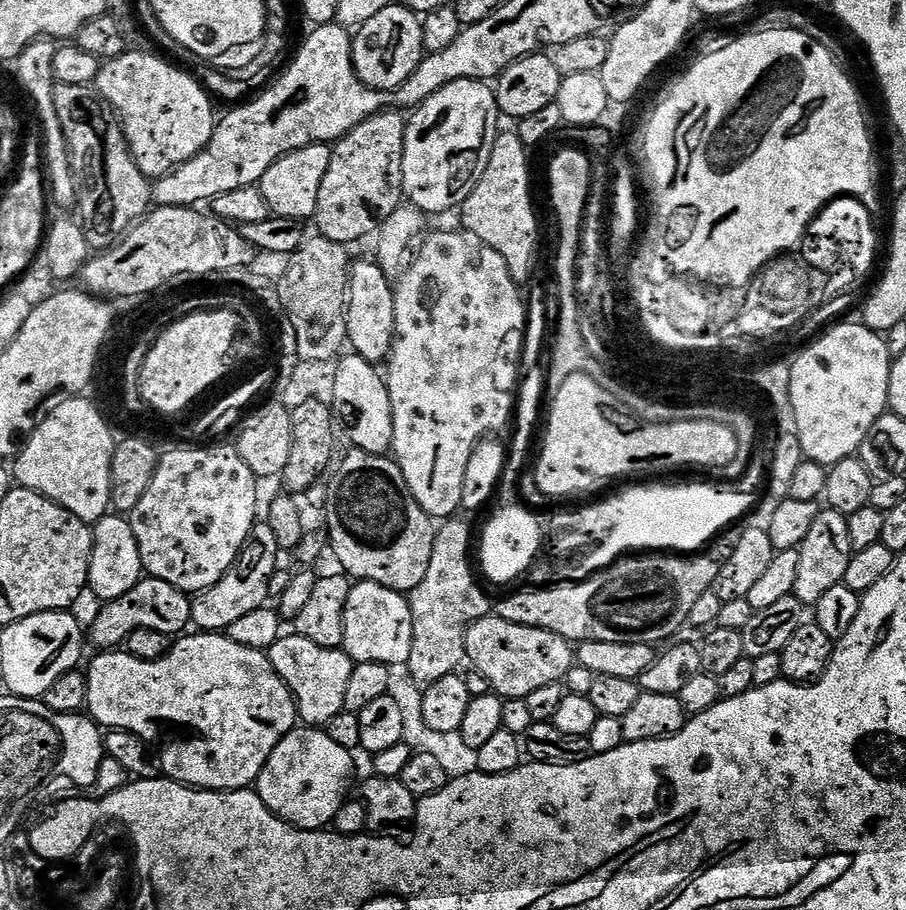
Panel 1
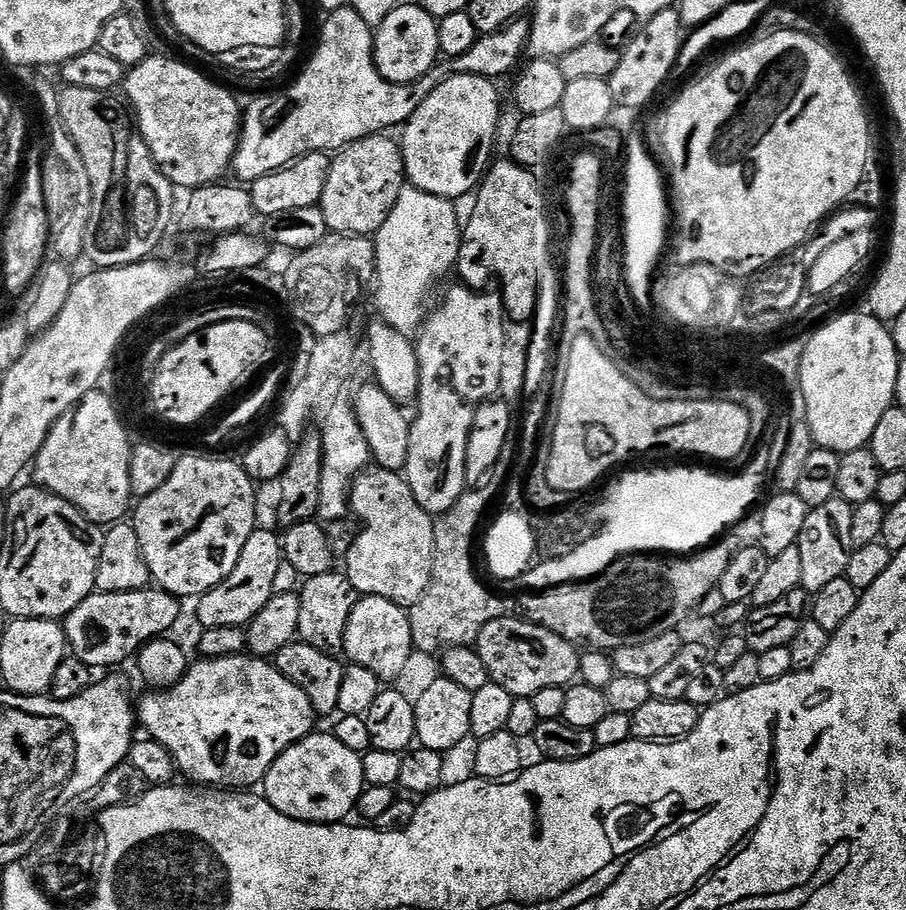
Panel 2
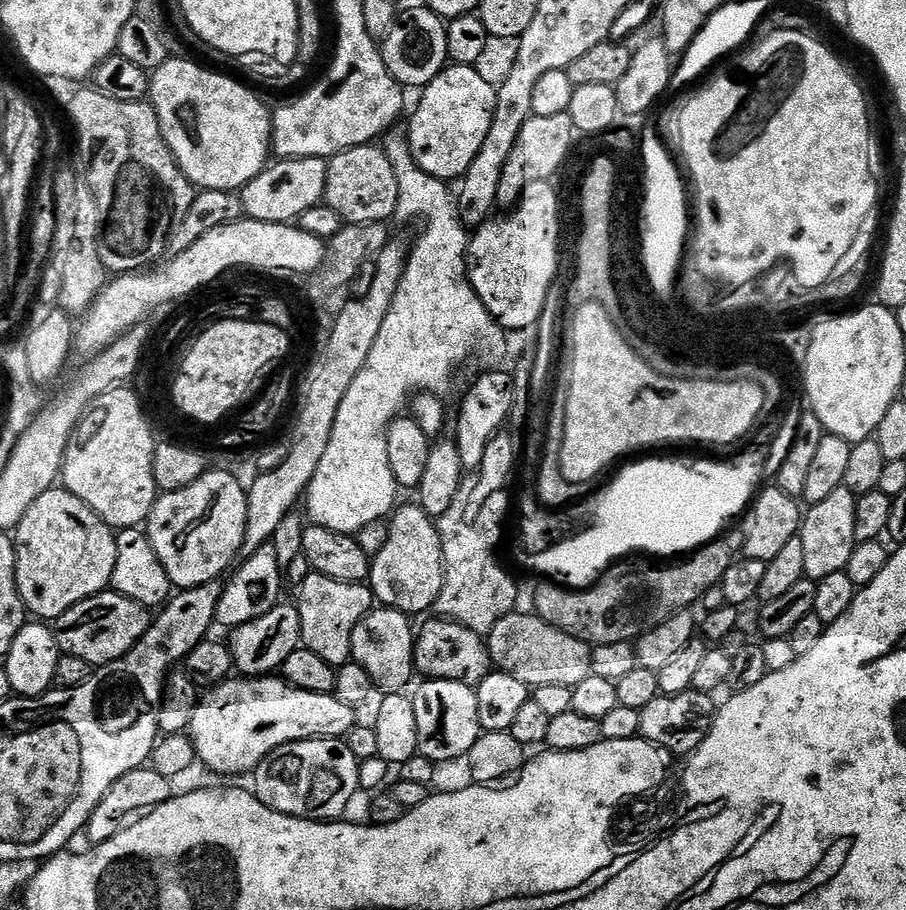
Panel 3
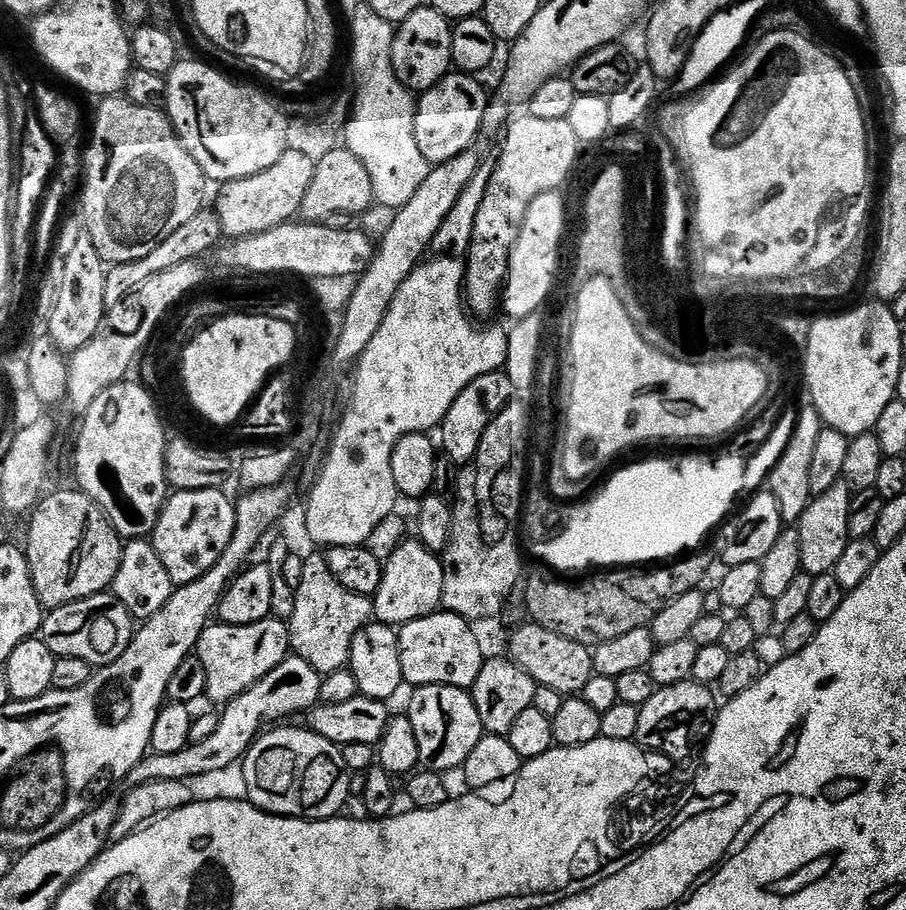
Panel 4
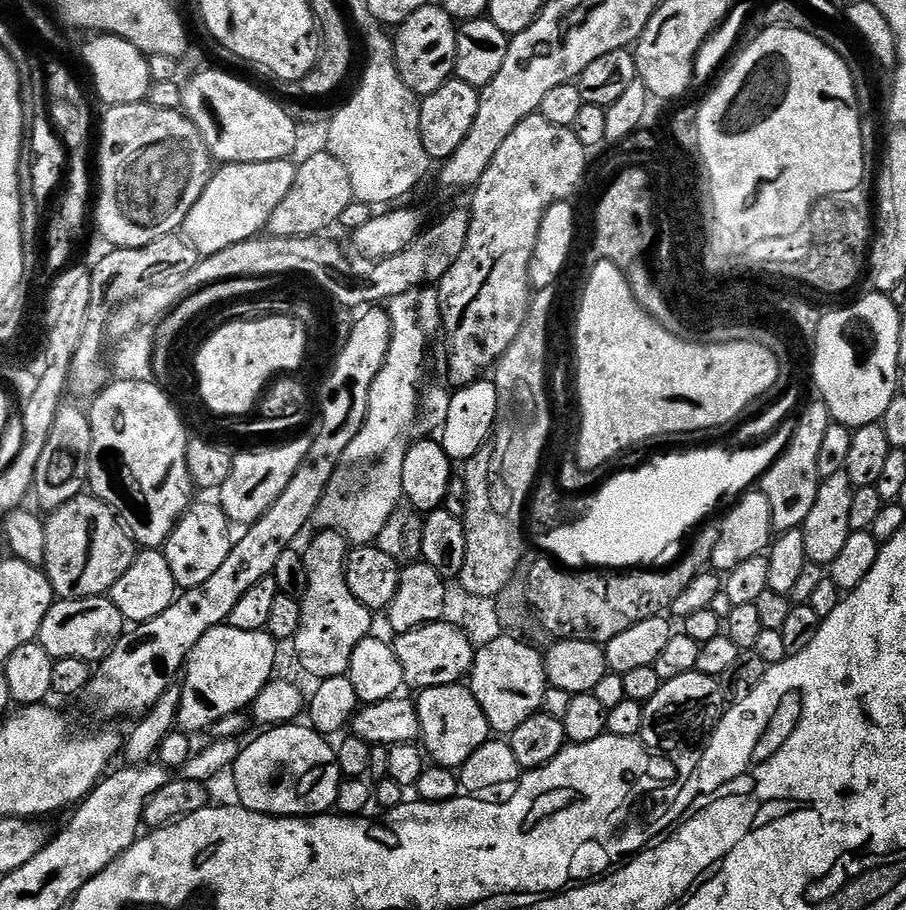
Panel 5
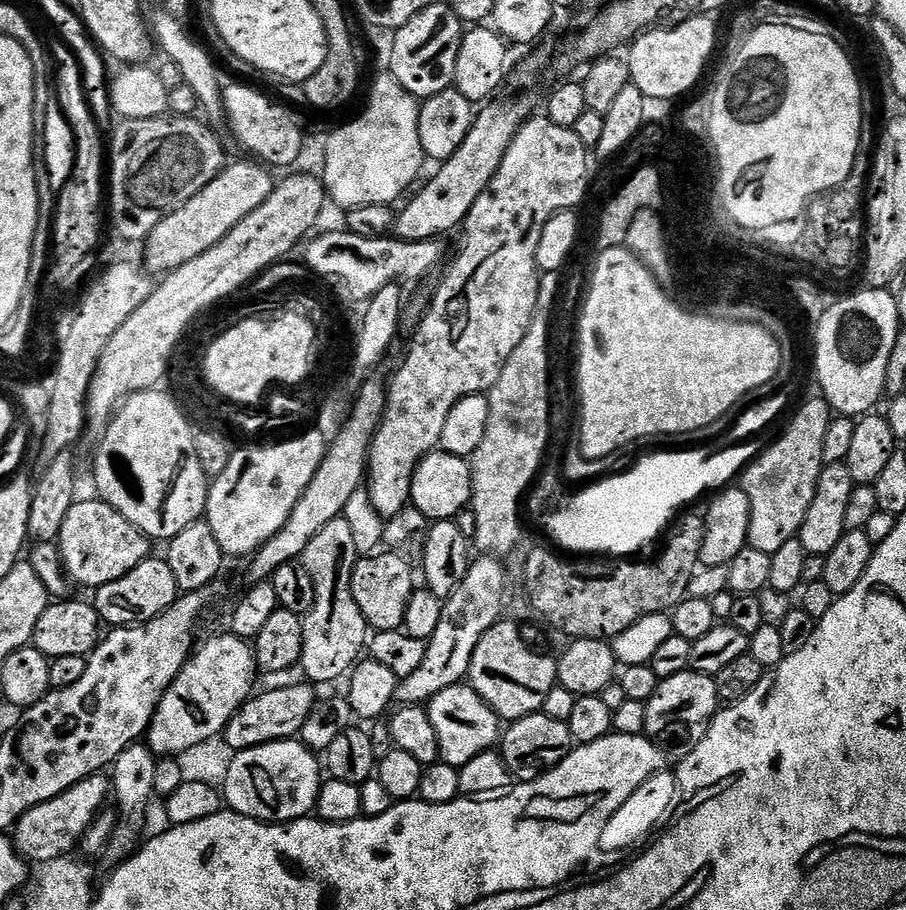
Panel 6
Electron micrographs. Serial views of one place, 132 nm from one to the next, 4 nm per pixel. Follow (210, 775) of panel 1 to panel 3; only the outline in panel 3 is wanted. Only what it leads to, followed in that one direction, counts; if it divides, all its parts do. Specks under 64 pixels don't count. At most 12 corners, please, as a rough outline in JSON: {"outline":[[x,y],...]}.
{"outline":[[275,675],[197,699],[187,735],[220,776],[299,740],[334,740],[357,709]]}

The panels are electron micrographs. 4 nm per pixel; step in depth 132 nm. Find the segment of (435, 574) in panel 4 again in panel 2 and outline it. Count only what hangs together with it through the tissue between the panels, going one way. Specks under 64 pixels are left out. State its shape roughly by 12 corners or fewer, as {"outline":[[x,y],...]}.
{"outline":[[400,472],[352,481],[346,557],[360,596],[411,609],[430,586],[434,516]]}

